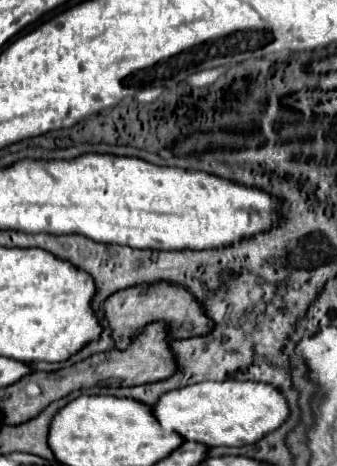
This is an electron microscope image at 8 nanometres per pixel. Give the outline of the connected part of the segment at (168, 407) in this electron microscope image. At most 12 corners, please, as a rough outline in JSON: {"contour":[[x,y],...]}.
{"contour":[[200,382],[162,394],[162,426],[206,448],[254,444],[290,414],[274,386]]}

